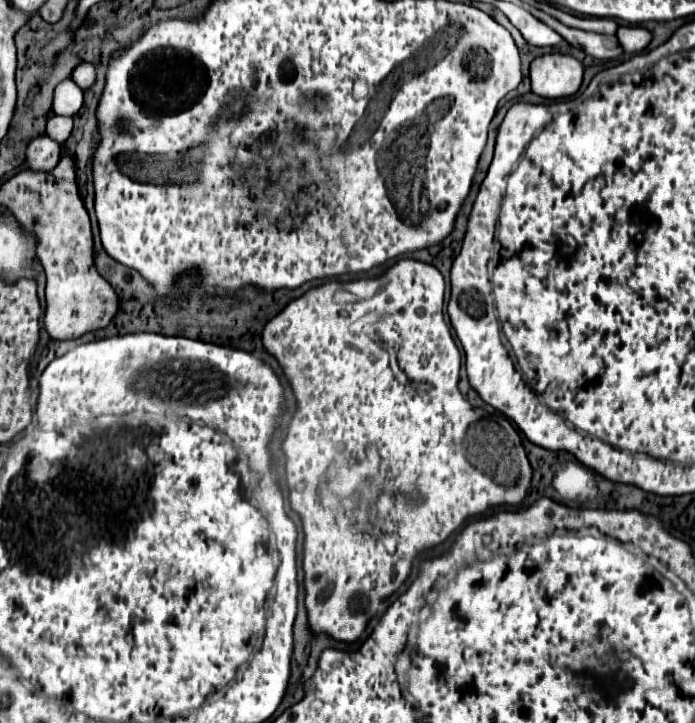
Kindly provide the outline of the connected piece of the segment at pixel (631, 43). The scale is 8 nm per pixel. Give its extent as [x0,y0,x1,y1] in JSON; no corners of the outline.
[617,27,651,53]

